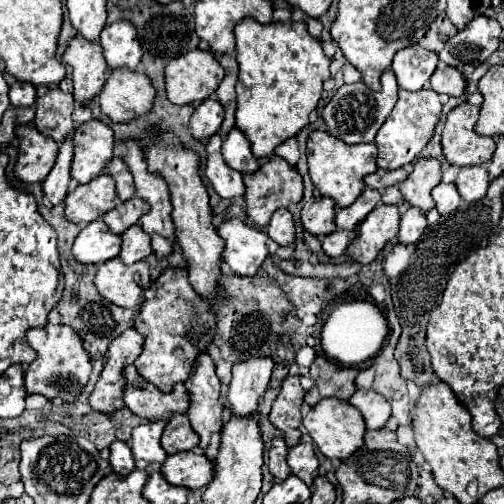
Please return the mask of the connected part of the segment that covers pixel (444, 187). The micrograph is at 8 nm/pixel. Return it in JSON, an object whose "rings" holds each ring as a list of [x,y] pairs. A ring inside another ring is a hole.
{"rings":[[[440,182],[434,190],[432,190],[432,198],[436,202],[436,210],[440,214],[450,214],[452,210],[456,210],[460,206],[460,194],[456,190],[454,182]]]}

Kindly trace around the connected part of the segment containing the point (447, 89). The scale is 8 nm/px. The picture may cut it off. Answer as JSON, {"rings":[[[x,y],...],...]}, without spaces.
{"rings":[[[440,66],[430,78],[430,88],[438,94],[448,96],[462,96],[466,92],[466,80],[460,74],[460,70],[452,66]]]}

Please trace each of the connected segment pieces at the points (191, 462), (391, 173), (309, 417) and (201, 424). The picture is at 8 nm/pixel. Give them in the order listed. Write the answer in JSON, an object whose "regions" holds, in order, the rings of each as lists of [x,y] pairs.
{"regions":[[[[178,452],[166,458],[160,472],[174,486],[202,488],[208,486],[214,478],[214,462],[206,458],[206,454]]],[[[378,168],[374,174],[368,174],[364,178],[366,186],[374,188],[374,190],[384,190],[388,186],[394,186],[394,184],[400,184],[402,180],[406,180],[406,172],[400,168],[400,170],[382,170]]],[[[326,398],[326,400],[320,400],[316,406],[312,406],[312,410],[306,414],[304,428],[308,430],[314,444],[320,448],[320,452],[326,458],[340,458],[340,460],[352,456],[358,448],[362,448],[364,432],[366,432],[360,410],[356,410],[350,402],[344,402],[338,398]]],[[[200,352],[194,364],[194,374],[184,382],[190,396],[188,420],[194,432],[200,436],[200,446],[206,450],[210,436],[222,430],[222,406],[220,406],[220,380],[216,366],[208,352]]]]}

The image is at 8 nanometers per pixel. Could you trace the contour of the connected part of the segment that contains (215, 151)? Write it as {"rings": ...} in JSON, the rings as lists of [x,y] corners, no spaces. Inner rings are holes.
{"rings":[[[218,134],[208,138],[208,144],[206,144],[206,178],[210,180],[216,194],[222,196],[222,198],[244,196],[242,174],[234,172],[224,162],[220,146],[222,146],[222,140],[220,140]]]}

